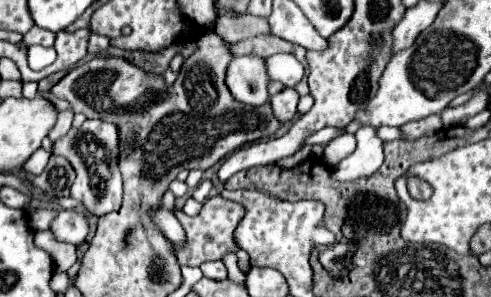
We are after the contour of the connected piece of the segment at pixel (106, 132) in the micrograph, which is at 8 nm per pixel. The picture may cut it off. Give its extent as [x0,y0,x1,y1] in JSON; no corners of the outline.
[52,120,122,216]

